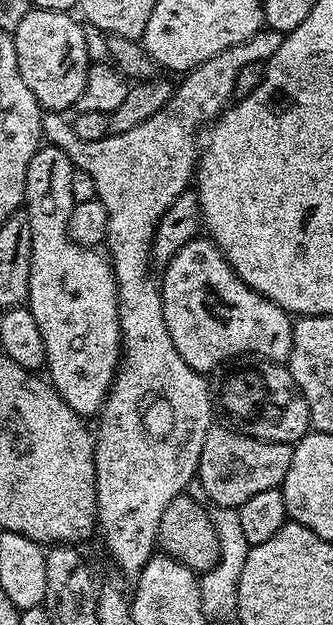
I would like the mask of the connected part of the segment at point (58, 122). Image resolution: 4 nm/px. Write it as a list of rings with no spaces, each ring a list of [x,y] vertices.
[[[265,26],[258,34],[254,34],[254,38],[246,38],[246,42],[230,46],[230,50],[222,50],[222,54],[214,54],[214,58],[206,58],[206,62],[193,68],[181,79],[184,80],[181,84],[175,85],[170,102],[166,102],[166,106],[162,106],[154,118],[146,118],[146,122],[142,122],[142,126],[134,126],[134,130],[113,132],[98,138],[98,142],[86,142],[78,138],[67,115],[48,110],[42,116],[43,139],[51,147],[67,154],[75,171],[85,172],[94,178],[96,199],[106,206],[106,252],[116,276],[122,355],[108,397],[104,399],[104,405],[98,413],[100,425],[94,428],[96,519],[99,531],[104,531],[104,544],[113,562],[129,578],[139,576],[146,562],[157,551],[162,514],[166,506],[170,506],[174,498],[187,493],[188,485],[197,479],[202,442],[206,442],[206,434],[214,427],[214,396],[208,393],[208,384],[204,381],[207,379],[186,366],[186,358],[178,354],[174,338],[170,338],[170,330],[166,330],[157,277],[155,280],[148,276],[148,264],[153,263],[152,240],[156,237],[156,225],[168,207],[186,191],[197,171],[196,135],[200,127],[208,123],[211,125],[229,107],[233,99],[234,82],[242,66],[250,66],[250,62],[264,64],[278,51],[278,46],[282,46],[284,38],[285,33]]]

